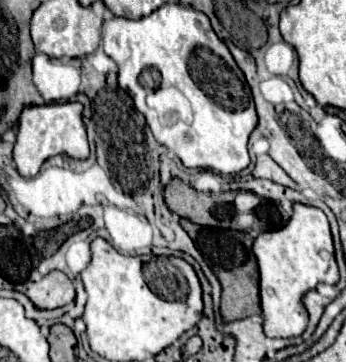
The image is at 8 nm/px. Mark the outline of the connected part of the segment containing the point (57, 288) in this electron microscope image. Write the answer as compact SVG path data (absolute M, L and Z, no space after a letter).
M52 271L46 277L42 277L38 283L22 283L16 287L20 293L24 293L36 309L56 309L64 307L74 301L76 293L72 287L72 281L62 271Z

